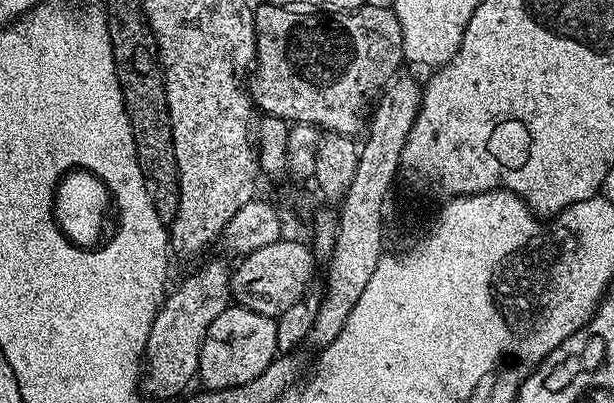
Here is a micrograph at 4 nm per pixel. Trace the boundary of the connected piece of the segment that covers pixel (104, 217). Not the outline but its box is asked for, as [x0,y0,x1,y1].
[49,163,123,252]

